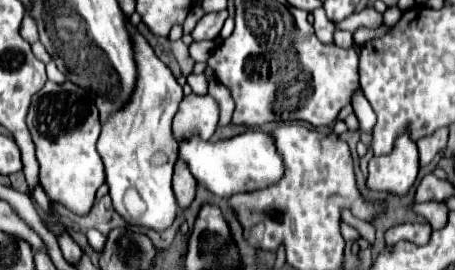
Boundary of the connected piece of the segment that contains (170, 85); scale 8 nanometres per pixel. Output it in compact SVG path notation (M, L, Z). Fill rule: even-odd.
M131 24L129 30L137 34L137 50L141 50L141 82L137 82L137 94L133 94L133 102L129 102L125 110L111 114L111 120L103 124L97 150L105 164L109 194L113 198L115 210L129 224L163 232L181 212L171 184L173 166L177 162L177 142L171 134L171 122L185 94L173 72L153 54L147 40ZM129 188L137 188L139 196L147 204L147 210L139 216L131 216L125 208L123 198Z

